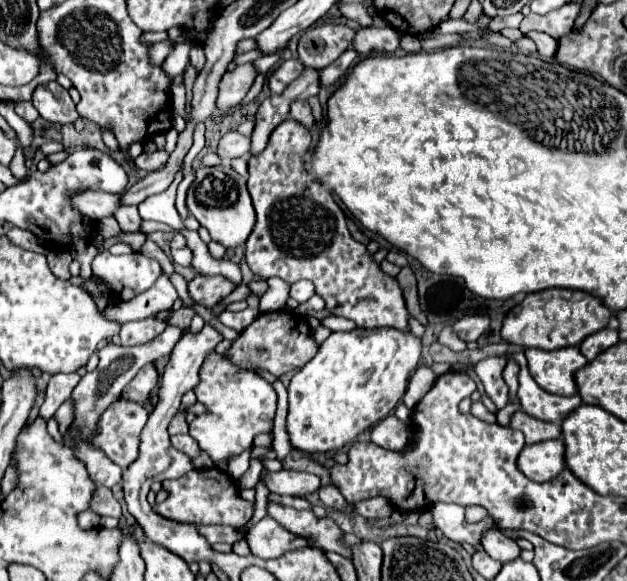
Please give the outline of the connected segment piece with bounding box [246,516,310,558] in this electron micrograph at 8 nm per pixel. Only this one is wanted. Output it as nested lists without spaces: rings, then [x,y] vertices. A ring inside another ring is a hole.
[[[264,516],[256,526],[252,526],[246,540],[250,544],[252,554],[258,558],[280,558],[286,552],[310,546],[308,538],[286,532],[286,528],[282,528],[270,516]]]

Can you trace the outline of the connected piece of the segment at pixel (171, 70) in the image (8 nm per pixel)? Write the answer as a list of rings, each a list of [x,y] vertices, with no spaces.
[[[176,44],[174,50],[170,52],[170,56],[164,60],[162,68],[164,68],[170,76],[176,76],[176,74],[184,72],[186,62],[188,62],[188,52],[190,52],[190,46],[188,46],[188,44]]]

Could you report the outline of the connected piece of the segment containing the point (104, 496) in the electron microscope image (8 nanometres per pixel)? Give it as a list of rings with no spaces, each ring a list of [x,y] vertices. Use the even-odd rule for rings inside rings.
[[[98,486],[94,490],[92,502],[90,502],[90,510],[96,512],[98,516],[112,516],[112,518],[120,518],[120,514],[122,514],[122,506],[112,496],[112,490],[110,488],[102,488],[102,486]]]

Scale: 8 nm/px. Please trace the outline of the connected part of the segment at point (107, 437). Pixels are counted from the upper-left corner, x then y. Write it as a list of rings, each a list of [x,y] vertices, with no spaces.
[[[120,398],[102,414],[94,444],[120,468],[128,468],[138,458],[140,432],[146,422],[148,414],[140,404]]]

